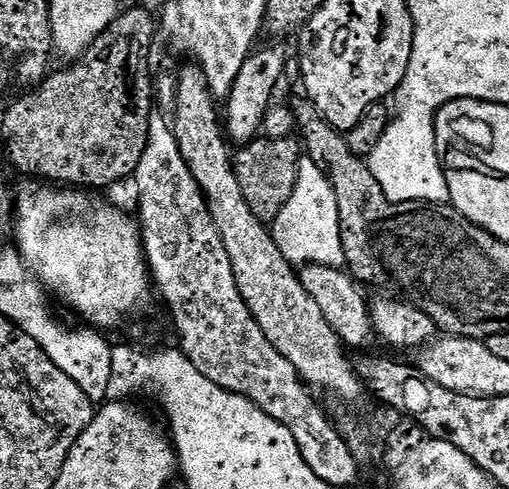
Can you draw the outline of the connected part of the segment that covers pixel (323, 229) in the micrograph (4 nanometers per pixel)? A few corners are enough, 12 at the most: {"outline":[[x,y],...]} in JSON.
{"outline":[[301,160],[270,232],[293,266],[341,268],[338,199]]}

